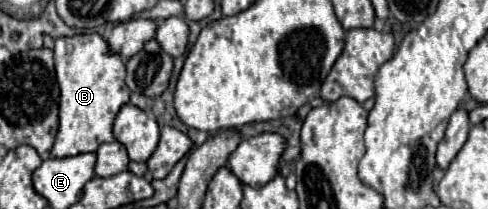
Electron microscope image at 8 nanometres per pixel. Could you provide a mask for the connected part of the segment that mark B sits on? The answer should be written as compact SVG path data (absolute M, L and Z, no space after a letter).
M99 33L59 37L55 39L53 51L61 99L59 131L51 155L71 157L79 153L95 153L99 145L115 141L113 119L121 105L129 101L129 89L125 85L125 63L119 53L111 53L107 41Z

